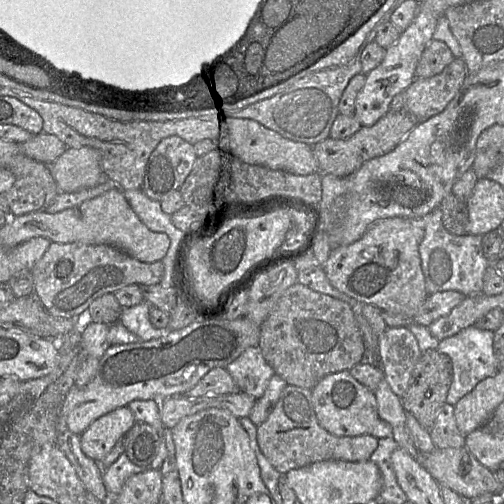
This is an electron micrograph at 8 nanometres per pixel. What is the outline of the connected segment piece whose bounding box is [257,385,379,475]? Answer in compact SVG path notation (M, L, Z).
M287 385L273 411L257 428L257 442L270 464L282 475L309 464L337 460L359 462L369 460L377 449L378 438L371 435L335 436L322 428L317 420L312 390Z

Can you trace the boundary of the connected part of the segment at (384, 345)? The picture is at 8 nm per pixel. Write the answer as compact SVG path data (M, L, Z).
M388 327L378 335L378 361L391 390L400 398L406 393L415 365L422 355L408 327Z

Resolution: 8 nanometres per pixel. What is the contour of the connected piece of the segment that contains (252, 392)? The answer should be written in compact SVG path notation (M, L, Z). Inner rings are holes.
M258 346L246 349L226 370L232 376L239 392L256 400L264 395L270 379L275 375Z

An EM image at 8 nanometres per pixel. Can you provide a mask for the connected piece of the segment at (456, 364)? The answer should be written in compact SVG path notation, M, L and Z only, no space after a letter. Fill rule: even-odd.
M475 325L462 329L457 334L444 338L437 350L448 355L453 365L453 379L446 402L455 407L457 402L470 393L482 380L498 371L498 358L494 348L494 332L477 328Z

